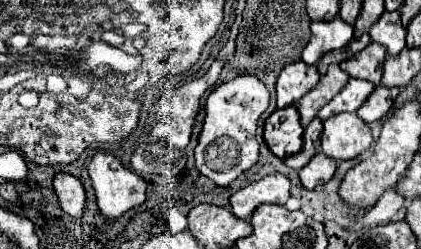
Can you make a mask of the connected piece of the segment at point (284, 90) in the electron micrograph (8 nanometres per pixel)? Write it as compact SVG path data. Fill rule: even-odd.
M303 62L285 66L277 78L277 106L287 108L297 104L297 100L317 86L317 80L319 72L315 66L307 66Z

